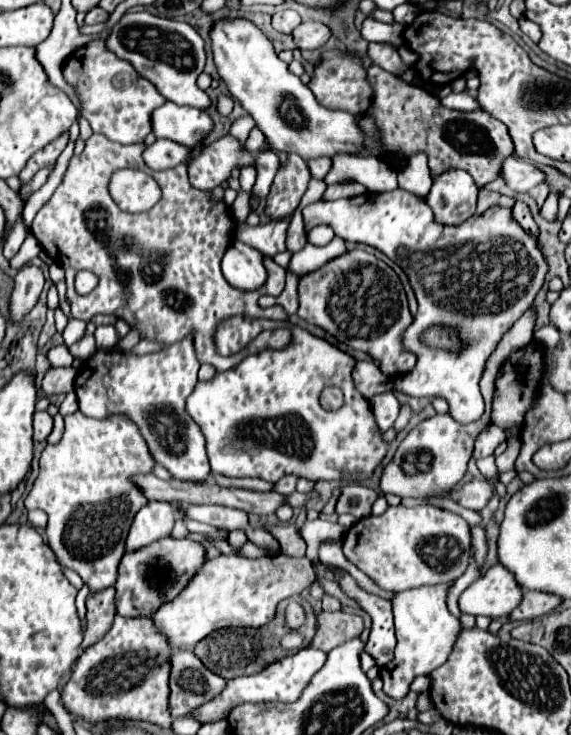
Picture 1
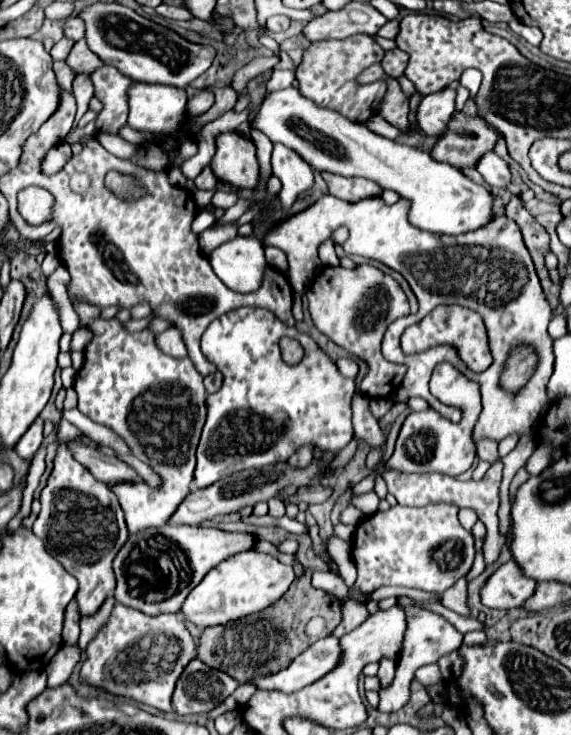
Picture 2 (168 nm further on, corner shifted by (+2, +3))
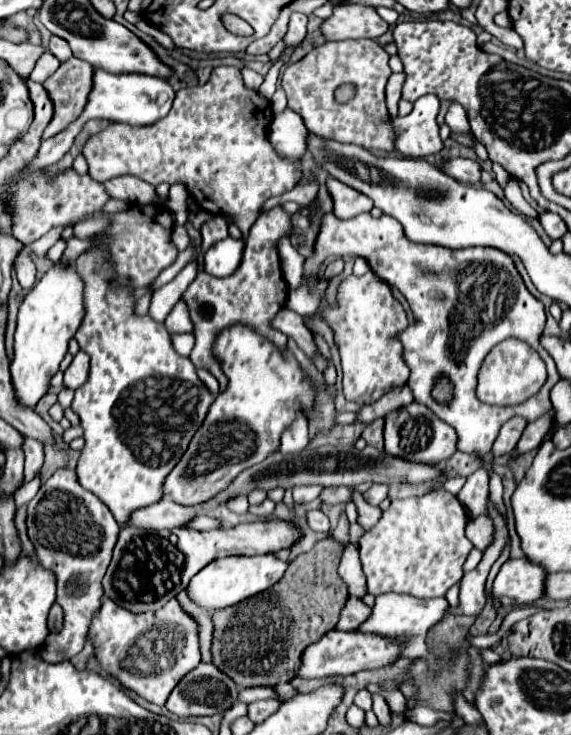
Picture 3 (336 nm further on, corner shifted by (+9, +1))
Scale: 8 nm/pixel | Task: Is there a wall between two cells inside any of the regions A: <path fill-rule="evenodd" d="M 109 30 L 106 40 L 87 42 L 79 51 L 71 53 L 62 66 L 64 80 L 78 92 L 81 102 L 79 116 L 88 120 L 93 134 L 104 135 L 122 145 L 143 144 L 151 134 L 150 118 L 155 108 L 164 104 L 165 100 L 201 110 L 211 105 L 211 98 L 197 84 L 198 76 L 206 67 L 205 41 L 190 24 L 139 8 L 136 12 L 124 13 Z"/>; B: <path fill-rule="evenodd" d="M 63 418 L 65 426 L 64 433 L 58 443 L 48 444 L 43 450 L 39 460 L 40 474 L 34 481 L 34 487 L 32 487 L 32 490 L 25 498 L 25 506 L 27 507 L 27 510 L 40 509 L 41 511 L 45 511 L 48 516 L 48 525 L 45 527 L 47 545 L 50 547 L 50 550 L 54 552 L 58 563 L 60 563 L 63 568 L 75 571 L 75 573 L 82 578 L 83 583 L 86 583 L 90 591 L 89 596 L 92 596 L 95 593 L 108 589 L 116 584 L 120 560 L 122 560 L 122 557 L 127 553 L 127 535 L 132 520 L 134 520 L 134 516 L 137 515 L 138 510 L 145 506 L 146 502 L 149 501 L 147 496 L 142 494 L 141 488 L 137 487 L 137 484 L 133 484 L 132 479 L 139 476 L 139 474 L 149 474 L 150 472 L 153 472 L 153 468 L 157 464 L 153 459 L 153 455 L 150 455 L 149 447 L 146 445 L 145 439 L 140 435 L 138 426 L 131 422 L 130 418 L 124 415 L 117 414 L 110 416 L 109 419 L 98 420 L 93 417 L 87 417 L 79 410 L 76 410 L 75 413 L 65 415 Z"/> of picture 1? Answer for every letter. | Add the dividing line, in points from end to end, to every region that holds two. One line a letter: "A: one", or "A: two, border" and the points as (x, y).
A: two, border (103, 41), (109, 50), (125, 60), (165, 99)
B: one

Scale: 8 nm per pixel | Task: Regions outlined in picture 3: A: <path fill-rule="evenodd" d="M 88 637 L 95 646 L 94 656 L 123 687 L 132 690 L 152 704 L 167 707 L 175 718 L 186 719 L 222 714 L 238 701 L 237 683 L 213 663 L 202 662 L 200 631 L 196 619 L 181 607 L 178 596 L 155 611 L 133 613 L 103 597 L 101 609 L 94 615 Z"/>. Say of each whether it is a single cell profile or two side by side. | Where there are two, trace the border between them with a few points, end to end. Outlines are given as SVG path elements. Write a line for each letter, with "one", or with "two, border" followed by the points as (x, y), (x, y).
A: two, border (201, 662), (174, 686), (164, 705)

